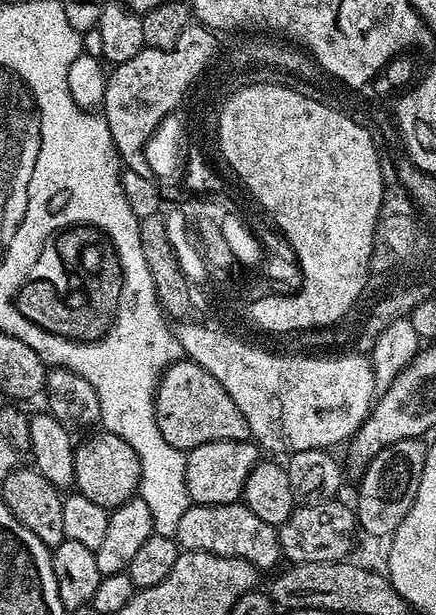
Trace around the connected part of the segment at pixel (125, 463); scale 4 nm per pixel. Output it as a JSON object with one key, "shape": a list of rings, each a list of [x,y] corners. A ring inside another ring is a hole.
{"shape":[[[98,431],[88,435],[74,449],[74,480],[76,491],[108,510],[115,509],[134,497],[139,488],[140,462],[127,441],[115,433]]]}

